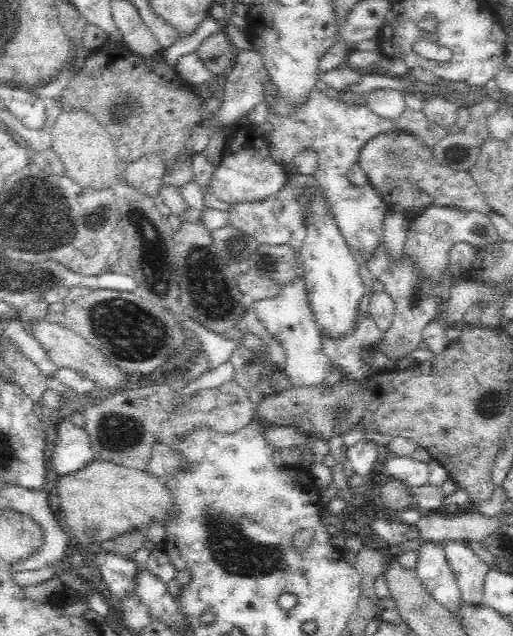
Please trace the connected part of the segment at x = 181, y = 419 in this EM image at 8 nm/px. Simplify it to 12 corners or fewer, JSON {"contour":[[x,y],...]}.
{"contour":[[149,381],[81,410],[94,459],[147,471],[154,444],[255,421],[236,381]]}

